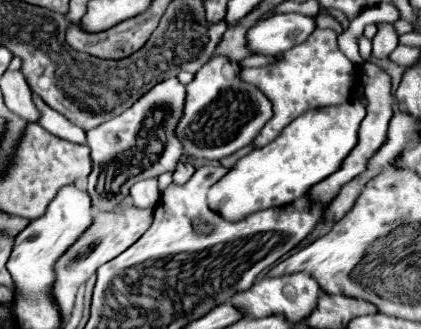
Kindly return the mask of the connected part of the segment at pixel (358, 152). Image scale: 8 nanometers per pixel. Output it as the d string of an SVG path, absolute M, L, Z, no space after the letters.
M365 62L363 64L363 68L361 68L361 82L363 82L363 86L365 86L365 98L367 98L367 116L365 116L365 120L363 120L363 124L361 124L361 128L359 128L359 142L357 142L357 146L351 150L351 154L345 158L345 164L335 172L335 174L331 174L329 178L325 178L325 180L321 180L319 184L315 184L309 192L313 192L311 196L313 198L317 198L317 200L325 200L325 204L329 204L335 196L337 196L337 192L341 190L341 186L343 184L347 184L349 180L353 180L355 176L359 176L361 172L365 172L365 168L367 168L367 162L369 162L369 158L383 146L383 142L387 140L387 128L389 128L389 120L393 118L393 104L395 104L395 100L393 100L393 94L391 94L391 76L383 70L383 68L379 68L379 66L375 66L375 64L371 64L371 62Z

